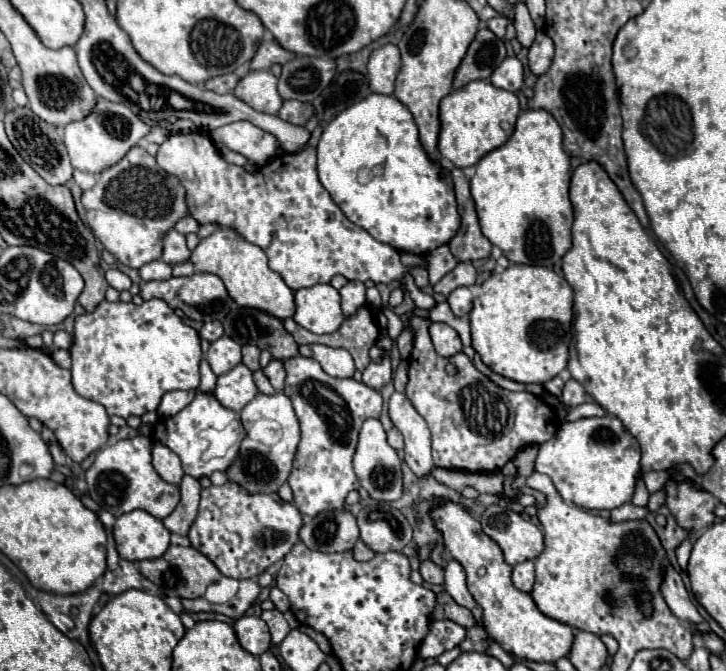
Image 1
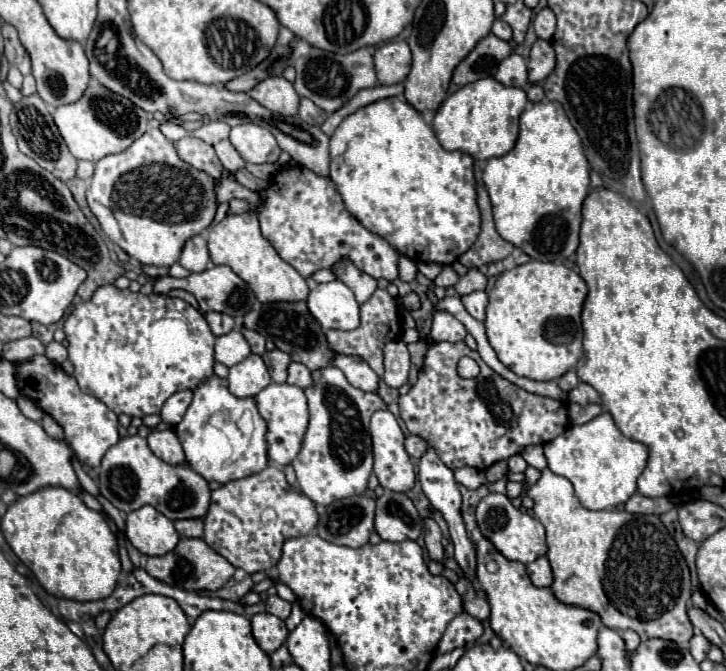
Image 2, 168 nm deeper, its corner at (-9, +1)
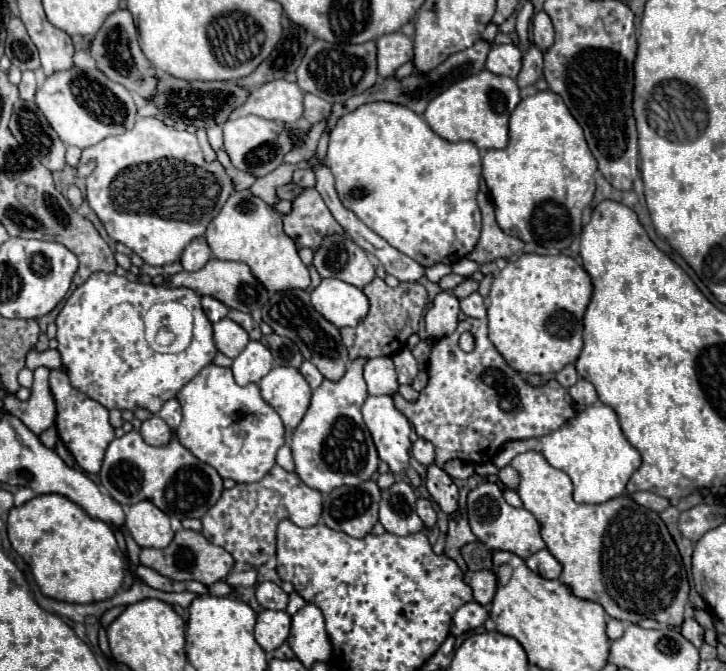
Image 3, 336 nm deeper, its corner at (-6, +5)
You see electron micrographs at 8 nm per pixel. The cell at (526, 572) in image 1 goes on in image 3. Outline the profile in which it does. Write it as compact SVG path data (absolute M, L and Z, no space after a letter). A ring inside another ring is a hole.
M546 548L540 550L540 552L536 552L536 554L532 554L532 556L526 560L526 564L528 564L528 568L530 568L534 574L538 574L538 576L542 576L542 578L550 578L550 580L558 578L560 572L562 572L560 562L558 562Z

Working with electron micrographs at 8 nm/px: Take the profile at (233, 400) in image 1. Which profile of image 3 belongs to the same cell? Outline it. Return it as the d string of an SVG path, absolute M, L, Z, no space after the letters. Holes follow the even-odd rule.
M248 342L240 356L232 362L232 374L236 384L256 384L272 370L272 354L262 342Z

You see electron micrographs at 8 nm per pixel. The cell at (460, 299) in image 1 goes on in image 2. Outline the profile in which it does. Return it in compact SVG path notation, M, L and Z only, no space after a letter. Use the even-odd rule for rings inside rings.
M479 290L479 292L471 292L471 294L463 296L461 302L463 302L465 310L467 310L475 320L479 320L479 322L485 320L485 308L487 308L487 294L485 294L485 292L481 292L481 290Z

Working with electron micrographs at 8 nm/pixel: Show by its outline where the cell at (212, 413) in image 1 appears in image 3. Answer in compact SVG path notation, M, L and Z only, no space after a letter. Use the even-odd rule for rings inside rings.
M208 364L176 396L182 406L182 424L176 430L180 444L200 462L210 464L222 478L258 482L276 464L276 450L286 444L280 416L262 400L256 384L238 386L228 368Z

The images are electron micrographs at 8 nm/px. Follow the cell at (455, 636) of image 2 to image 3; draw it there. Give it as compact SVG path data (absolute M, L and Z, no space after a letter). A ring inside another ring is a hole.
M468 602L462 608L456 610L454 618L452 618L452 626L450 626L450 634L452 636L462 636L470 630L476 630L478 626L484 624L484 620L488 618L488 612L484 610L484 606L480 606L478 602Z

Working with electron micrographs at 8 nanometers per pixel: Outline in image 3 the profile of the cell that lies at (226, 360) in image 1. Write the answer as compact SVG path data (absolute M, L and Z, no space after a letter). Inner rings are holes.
M224 318L214 324L214 344L224 356L236 358L248 344L248 334L242 326L232 322L230 318Z

